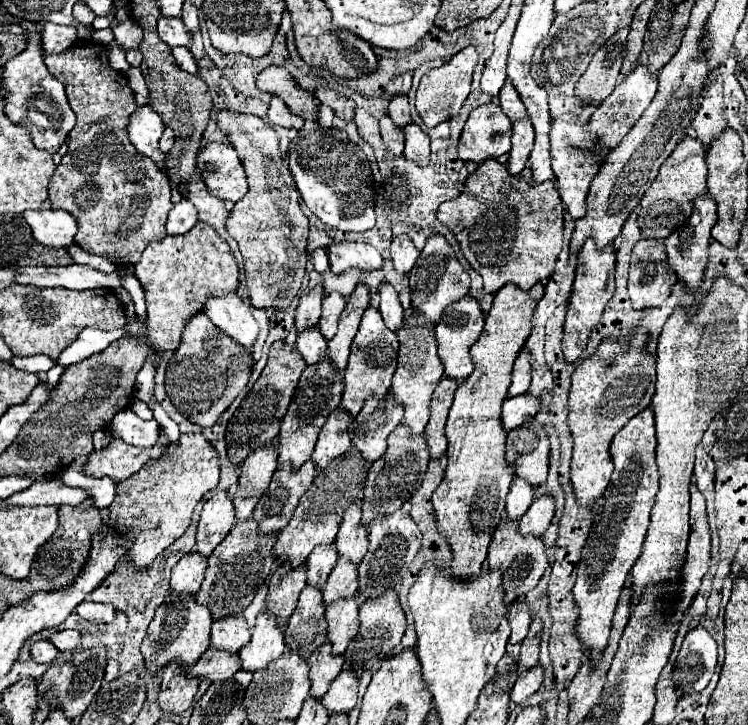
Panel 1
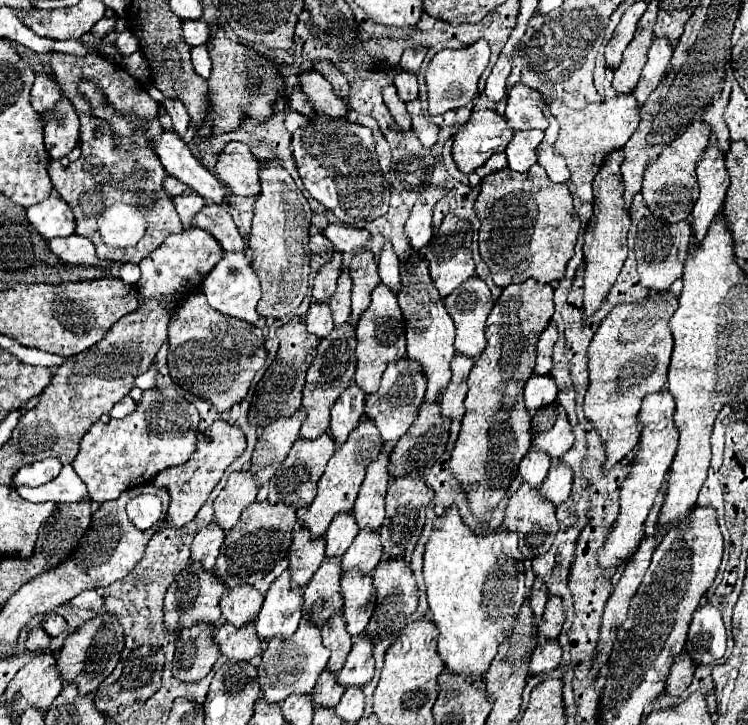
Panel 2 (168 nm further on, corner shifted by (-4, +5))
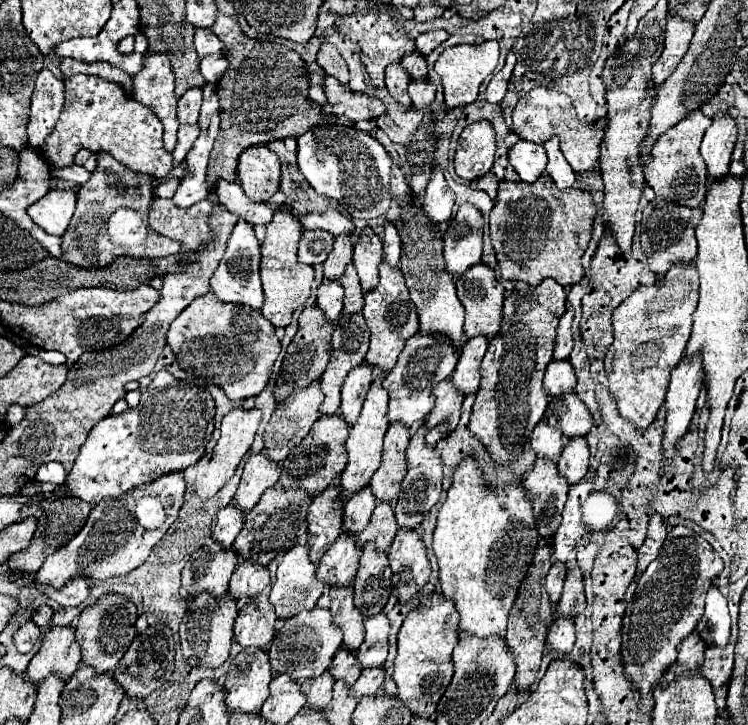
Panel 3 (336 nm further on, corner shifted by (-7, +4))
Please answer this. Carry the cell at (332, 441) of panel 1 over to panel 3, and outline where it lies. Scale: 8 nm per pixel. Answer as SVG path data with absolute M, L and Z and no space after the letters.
M362 363L356 369L352 369L348 373L348 377L344 379L340 411L342 411L342 417L346 419L348 425L354 425L360 411L362 411L362 403L364 403L368 389L370 389L372 375L374 375L374 367L368 367L368 363Z

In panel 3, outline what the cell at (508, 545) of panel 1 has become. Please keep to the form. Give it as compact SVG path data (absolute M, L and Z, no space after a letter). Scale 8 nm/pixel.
M536 459L534 467L526 473L524 485L534 493L534 517L540 537L550 539L562 521L562 509L566 503L568 481L556 471L556 463L550 459Z

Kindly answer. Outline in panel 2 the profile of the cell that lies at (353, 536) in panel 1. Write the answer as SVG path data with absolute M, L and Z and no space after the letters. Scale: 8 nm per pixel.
M381 450L377 460L373 460L373 466L369 466L365 480L361 484L361 490L357 494L353 516L359 528L379 530L385 518L385 490L387 490L387 462L389 452Z

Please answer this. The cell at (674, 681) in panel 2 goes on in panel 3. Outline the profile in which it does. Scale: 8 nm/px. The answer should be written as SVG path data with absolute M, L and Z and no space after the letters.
M694 631L680 643L678 647L678 665L684 669L698 669L704 663L704 651L706 651L706 643L700 639L700 635L696 635Z

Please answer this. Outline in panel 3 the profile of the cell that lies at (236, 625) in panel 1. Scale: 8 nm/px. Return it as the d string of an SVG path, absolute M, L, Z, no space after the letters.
M240 561L236 565L236 571L230 579L230 597L242 599L242 597L254 597L264 591L264 587L270 585L270 571L268 567L260 567L256 561Z

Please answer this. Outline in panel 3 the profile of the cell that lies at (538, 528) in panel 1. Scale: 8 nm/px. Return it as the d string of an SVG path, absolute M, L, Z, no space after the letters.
M586 437L568 439L566 447L558 459L560 475L566 477L570 485L578 483L588 471L588 457L590 457L590 449L586 443Z

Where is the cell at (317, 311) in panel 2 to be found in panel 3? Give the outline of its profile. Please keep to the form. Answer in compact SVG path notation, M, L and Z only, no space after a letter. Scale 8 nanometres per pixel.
M324 279L318 285L316 305L326 313L328 319L336 319L342 313L342 301L344 301L344 287L340 285L340 281Z

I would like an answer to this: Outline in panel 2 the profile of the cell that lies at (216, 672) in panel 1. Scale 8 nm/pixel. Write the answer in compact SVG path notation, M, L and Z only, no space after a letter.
M251 622L249 626L237 630L231 624L223 624L215 634L213 634L215 644L219 646L221 656L225 656L227 660L243 660L249 662L253 656L261 654L261 642L257 640L255 634L255 624Z

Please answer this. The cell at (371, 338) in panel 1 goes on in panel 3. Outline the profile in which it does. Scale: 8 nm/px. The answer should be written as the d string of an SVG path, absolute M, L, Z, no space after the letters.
M382 261L378 269L380 269L380 283L372 291L364 293L366 303L364 303L362 315L372 333L366 363L376 365L376 369L388 373L394 369L406 339L418 331L418 315L416 315L416 307L412 307L410 303L410 293L400 267L388 267L388 263Z

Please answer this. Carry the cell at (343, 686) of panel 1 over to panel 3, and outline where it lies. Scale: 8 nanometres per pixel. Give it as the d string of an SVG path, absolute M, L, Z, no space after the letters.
M386 613L366 617L366 637L358 649L358 661L366 667L380 667L388 655L388 635L390 621Z

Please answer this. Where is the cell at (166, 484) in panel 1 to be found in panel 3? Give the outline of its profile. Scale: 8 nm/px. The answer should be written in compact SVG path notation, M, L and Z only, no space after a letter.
M242 407L232 409L222 419L222 427L220 427L222 429L222 437L220 437L218 445L214 447L214 451L206 453L196 465L184 469L186 485L192 487L200 497L212 497L214 493L218 493L224 487L224 483L234 475L234 471L240 465L242 457L252 447L252 441L254 441L254 435L256 435L260 419L262 419L262 411L260 409L242 409Z

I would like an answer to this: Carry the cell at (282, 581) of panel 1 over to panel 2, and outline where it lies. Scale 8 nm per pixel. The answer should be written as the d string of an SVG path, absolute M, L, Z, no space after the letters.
M305 528L297 530L287 554L293 588L303 590L307 582L313 578L313 574L317 572L317 568L321 566L323 558L325 558L325 540L323 538L313 540L309 536L309 530Z

